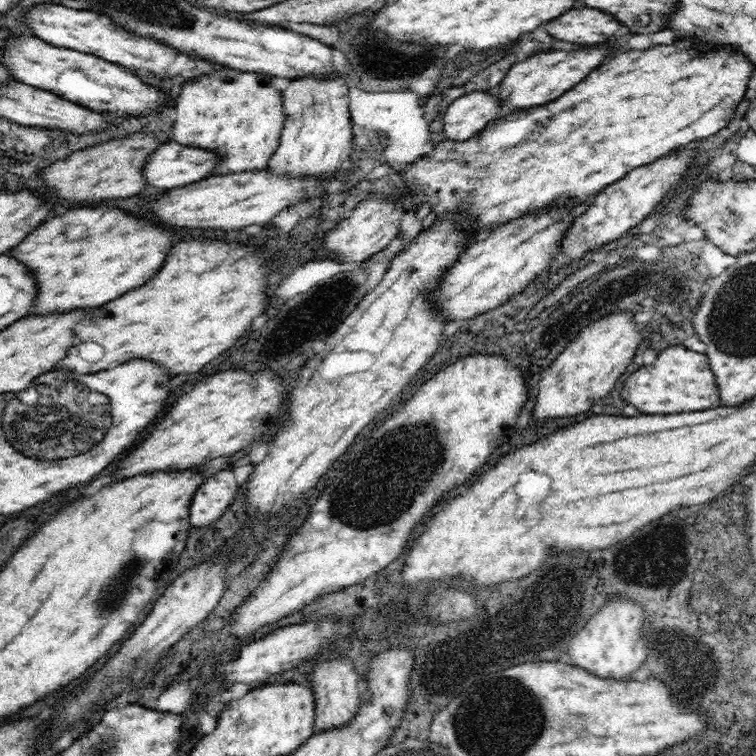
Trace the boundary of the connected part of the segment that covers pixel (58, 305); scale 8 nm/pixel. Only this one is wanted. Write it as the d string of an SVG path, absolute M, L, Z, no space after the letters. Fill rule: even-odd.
M112 206L100 208L78 208L70 210L62 216L52 218L50 222L36 228L24 242L10 250L10 256L18 258L28 266L38 282L38 294L34 300L34 314L52 314L52 312L70 312L80 308L96 308L102 306L120 294L144 286L164 264L168 250L174 244L174 232L162 230L160 224L150 224L144 218L132 216L130 212L122 212ZM78 226L84 230L78 238L72 238L70 232L76 232Z

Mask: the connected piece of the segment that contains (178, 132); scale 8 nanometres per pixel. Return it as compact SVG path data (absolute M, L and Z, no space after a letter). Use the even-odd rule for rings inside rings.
M219 69L198 82L184 84L176 110L174 140L184 146L214 150L222 158L214 174L266 169L278 148L285 114L281 84L272 75Z

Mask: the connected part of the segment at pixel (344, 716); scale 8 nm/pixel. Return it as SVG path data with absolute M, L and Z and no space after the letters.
M344 655L320 662L314 667L312 674L310 674L310 686L316 698L314 735L322 731L343 727L353 719L354 715L357 715L362 702L357 685L356 667L350 660L346 660Z

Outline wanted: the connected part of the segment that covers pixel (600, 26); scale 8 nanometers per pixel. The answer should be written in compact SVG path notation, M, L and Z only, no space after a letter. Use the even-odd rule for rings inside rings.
M574 8L550 22L550 34L554 38L578 44L604 44L608 42L620 22L596 8Z

